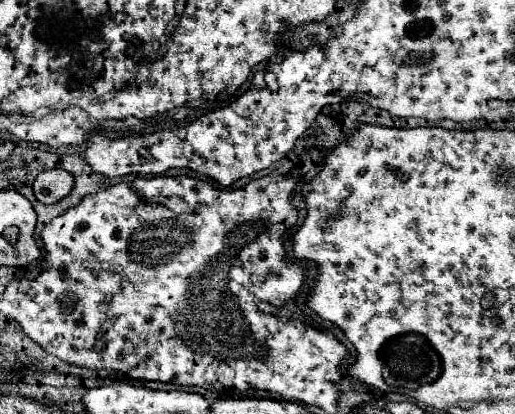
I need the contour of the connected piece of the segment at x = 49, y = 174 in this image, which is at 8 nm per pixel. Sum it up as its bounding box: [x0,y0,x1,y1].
[33,169,73,205]

